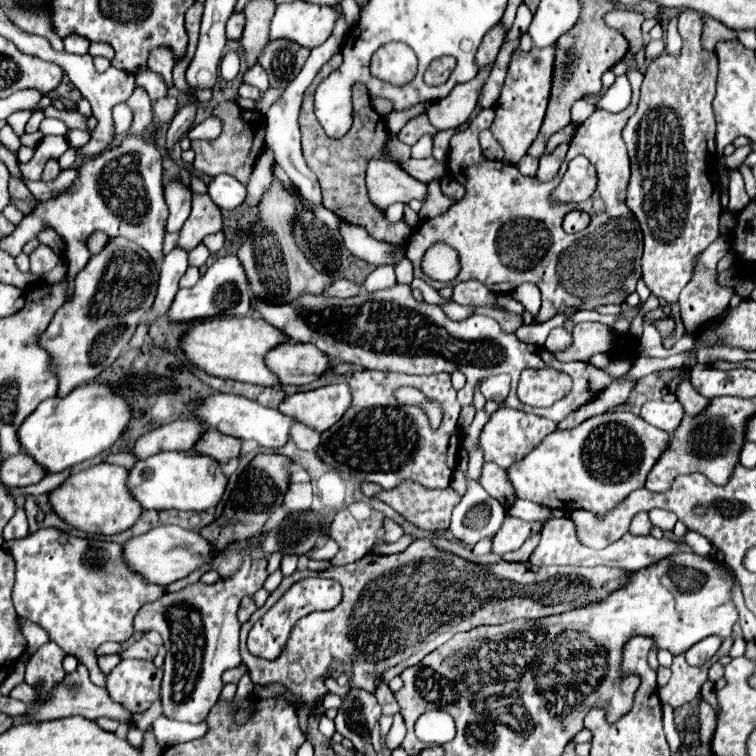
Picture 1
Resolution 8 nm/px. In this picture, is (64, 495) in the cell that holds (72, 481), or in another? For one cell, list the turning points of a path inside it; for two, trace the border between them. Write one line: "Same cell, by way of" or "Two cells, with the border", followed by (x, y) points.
Same cell, by way of (67, 487)

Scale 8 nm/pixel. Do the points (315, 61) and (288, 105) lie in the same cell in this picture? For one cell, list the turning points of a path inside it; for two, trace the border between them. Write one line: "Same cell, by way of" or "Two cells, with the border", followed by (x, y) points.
Same cell, by way of (299, 84)

